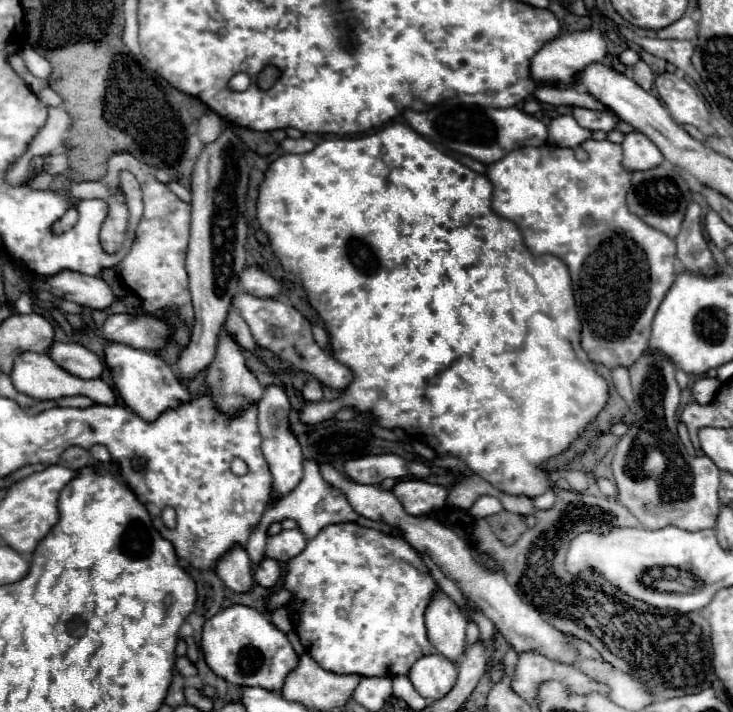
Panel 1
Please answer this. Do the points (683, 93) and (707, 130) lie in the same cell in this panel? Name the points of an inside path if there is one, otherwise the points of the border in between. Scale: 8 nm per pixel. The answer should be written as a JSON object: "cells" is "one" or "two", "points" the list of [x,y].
{"cells":"one","points":[[688,114]]}

